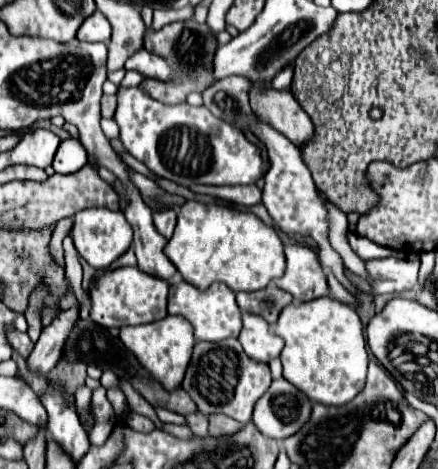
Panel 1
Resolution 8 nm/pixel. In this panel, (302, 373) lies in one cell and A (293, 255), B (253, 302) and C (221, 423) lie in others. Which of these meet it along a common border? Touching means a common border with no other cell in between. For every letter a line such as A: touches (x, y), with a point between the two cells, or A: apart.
A: touches (312, 299)
B: touches (280, 312)
C: apart

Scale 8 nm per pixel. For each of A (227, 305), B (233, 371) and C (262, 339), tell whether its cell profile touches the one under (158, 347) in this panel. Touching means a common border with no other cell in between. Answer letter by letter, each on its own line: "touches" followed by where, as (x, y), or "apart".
A: touches (188, 322)
B: touches (188, 363)
C: apart

